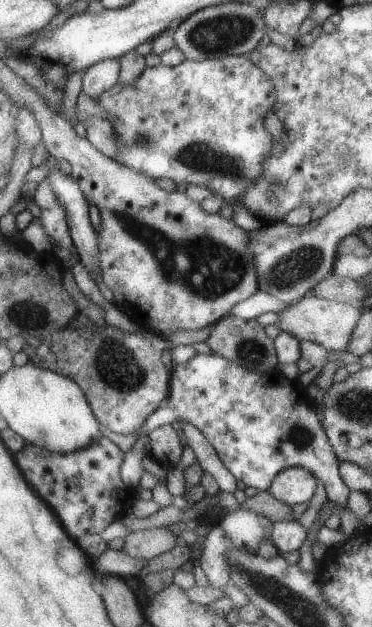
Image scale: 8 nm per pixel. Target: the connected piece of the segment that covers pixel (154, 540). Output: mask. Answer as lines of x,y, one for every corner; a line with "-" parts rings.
152,527
128,533
122,550
131,557
149,561
176,545
176,537
166,527

